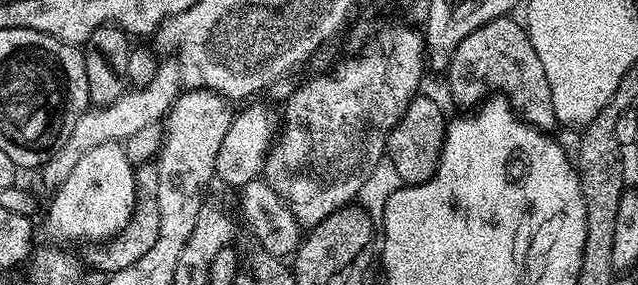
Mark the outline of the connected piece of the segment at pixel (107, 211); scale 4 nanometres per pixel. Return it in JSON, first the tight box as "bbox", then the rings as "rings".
{"bbox":[47,144,135,243],"rings":[[[122,144],[94,147],[54,190],[55,198],[47,209],[48,235],[55,241],[90,243],[103,243],[117,236],[135,210],[135,170]]]}

